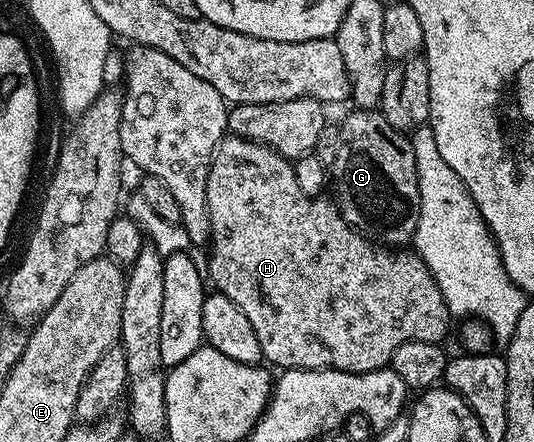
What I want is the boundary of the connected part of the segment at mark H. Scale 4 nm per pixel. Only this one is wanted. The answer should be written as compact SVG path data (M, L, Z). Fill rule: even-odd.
M231 133L225 134L212 155L212 164L206 177L206 205L210 213L212 234L212 256L208 259L208 267L206 263L207 278L211 286L212 283L216 286L213 288L219 294L230 297L230 301L234 301L234 305L238 305L238 309L246 313L246 321L250 321L254 333L258 336L261 356L265 360L269 359L267 362L273 368L293 371L346 371L349 375L367 375L370 370L389 366L394 349L398 349L398 345L406 345L406 341L430 341L439 344L445 342L450 322L448 306L442 297L442 289L438 289L430 269L420 260L415 250L389 249L387 246L377 245L367 235L349 227L340 213L339 206L331 198L302 193L302 188L298 186L295 166L289 160L283 159L274 149Z

